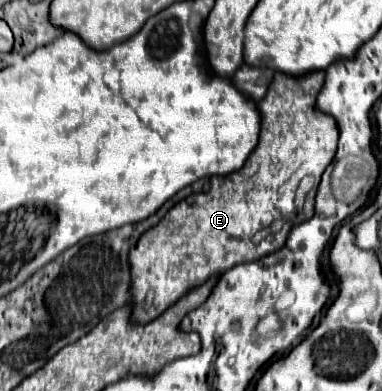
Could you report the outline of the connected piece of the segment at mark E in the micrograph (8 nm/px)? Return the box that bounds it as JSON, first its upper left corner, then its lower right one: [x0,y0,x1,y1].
[127,72,339,324]

